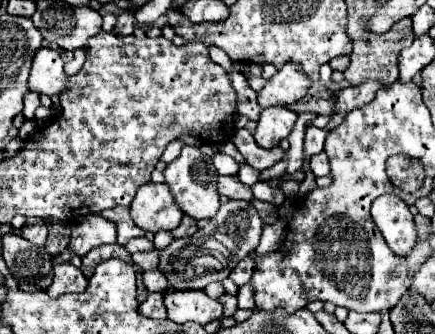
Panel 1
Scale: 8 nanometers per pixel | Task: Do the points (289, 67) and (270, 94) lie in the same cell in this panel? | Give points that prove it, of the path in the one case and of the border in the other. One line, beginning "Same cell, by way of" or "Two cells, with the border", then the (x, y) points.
Same cell, by way of (276, 81)

